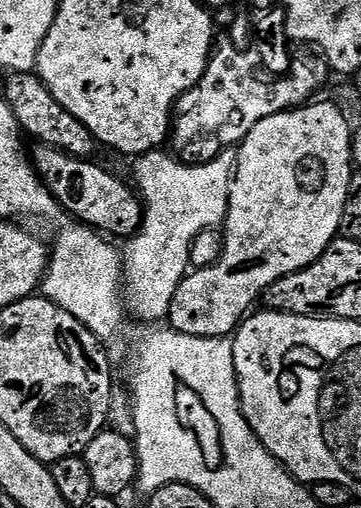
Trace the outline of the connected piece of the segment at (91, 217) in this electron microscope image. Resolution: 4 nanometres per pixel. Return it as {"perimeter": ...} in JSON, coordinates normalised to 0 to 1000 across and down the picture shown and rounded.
{"perimeter":[[[108,287],[91,299],[91,321],[119,362],[147,382],[166,411],[216,439],[263,451],[299,467],[341,465],[360,469],[396,441],[396,413],[388,388],[360,360],[327,354],[307,339],[252,315],[216,315],[211,307],[186,307],[152,291]]]}

